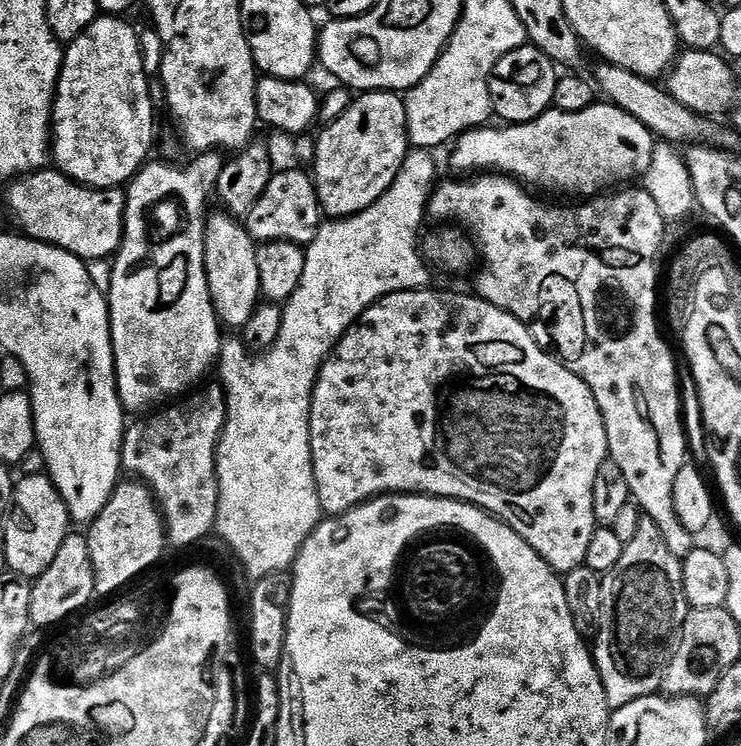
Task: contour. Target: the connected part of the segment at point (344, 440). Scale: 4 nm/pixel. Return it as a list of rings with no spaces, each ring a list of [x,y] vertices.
[[[432,291],[395,292],[383,296],[357,318],[356,325],[341,338],[322,366],[320,378],[312,391],[310,410],[312,469],[321,509],[329,517],[340,516],[359,504],[389,494],[423,494],[461,500],[511,521],[511,525],[530,534],[534,541],[541,541],[547,550],[548,560],[557,568],[571,568],[574,571],[584,564],[586,550],[598,527],[594,518],[594,478],[598,478],[602,462],[609,459],[606,426],[598,410],[598,402],[594,402],[582,378],[574,375],[567,364],[549,349],[540,348],[528,325],[518,318],[488,300]]]

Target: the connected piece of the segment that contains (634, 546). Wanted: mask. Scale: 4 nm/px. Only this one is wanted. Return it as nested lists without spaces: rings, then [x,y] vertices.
[[[647,518],[641,519],[638,534],[634,534],[630,543],[624,545],[618,566],[614,566],[614,570],[603,577],[602,583],[604,611],[600,613],[598,631],[595,633],[594,659],[606,690],[609,709],[615,710],[638,698],[655,696],[663,689],[664,675],[672,655],[676,653],[676,643],[680,640],[680,631],[684,628],[684,620],[690,609],[682,586],[681,557],[670,554],[670,546],[662,542],[662,532]]]

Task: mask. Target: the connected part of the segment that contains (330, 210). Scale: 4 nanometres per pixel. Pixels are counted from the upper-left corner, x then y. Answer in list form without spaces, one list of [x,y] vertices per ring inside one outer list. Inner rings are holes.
[[[365,92],[317,138],[314,143],[314,159],[310,164],[310,175],[316,181],[316,197],[320,200],[323,215],[328,218],[347,218],[374,206],[386,190],[398,178],[402,162],[410,151],[408,119],[405,97],[394,92]]]

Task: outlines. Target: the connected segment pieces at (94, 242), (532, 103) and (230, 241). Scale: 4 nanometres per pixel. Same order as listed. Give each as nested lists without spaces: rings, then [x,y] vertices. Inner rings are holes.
[[[41,170],[25,176],[9,187],[12,189],[8,192],[8,208],[13,218],[20,223],[19,231],[33,240],[43,240],[66,250],[85,262],[115,257],[120,251],[120,241],[124,238],[125,193],[120,188],[85,188],[59,170],[48,171]]]
[[[531,42],[510,50],[510,54],[506,54],[506,58],[502,58],[498,66],[494,66],[492,77],[488,80],[488,93],[492,99],[493,113],[497,117],[501,116],[504,119],[501,121],[508,126],[536,120],[543,112],[552,108],[557,79],[557,65]]]
[[[227,214],[219,215],[209,215],[204,225],[206,278],[210,286],[210,298],[221,325],[228,327],[229,324],[240,330],[250,322],[256,305],[262,300],[256,257],[258,245],[250,238],[247,228],[239,219]]]

